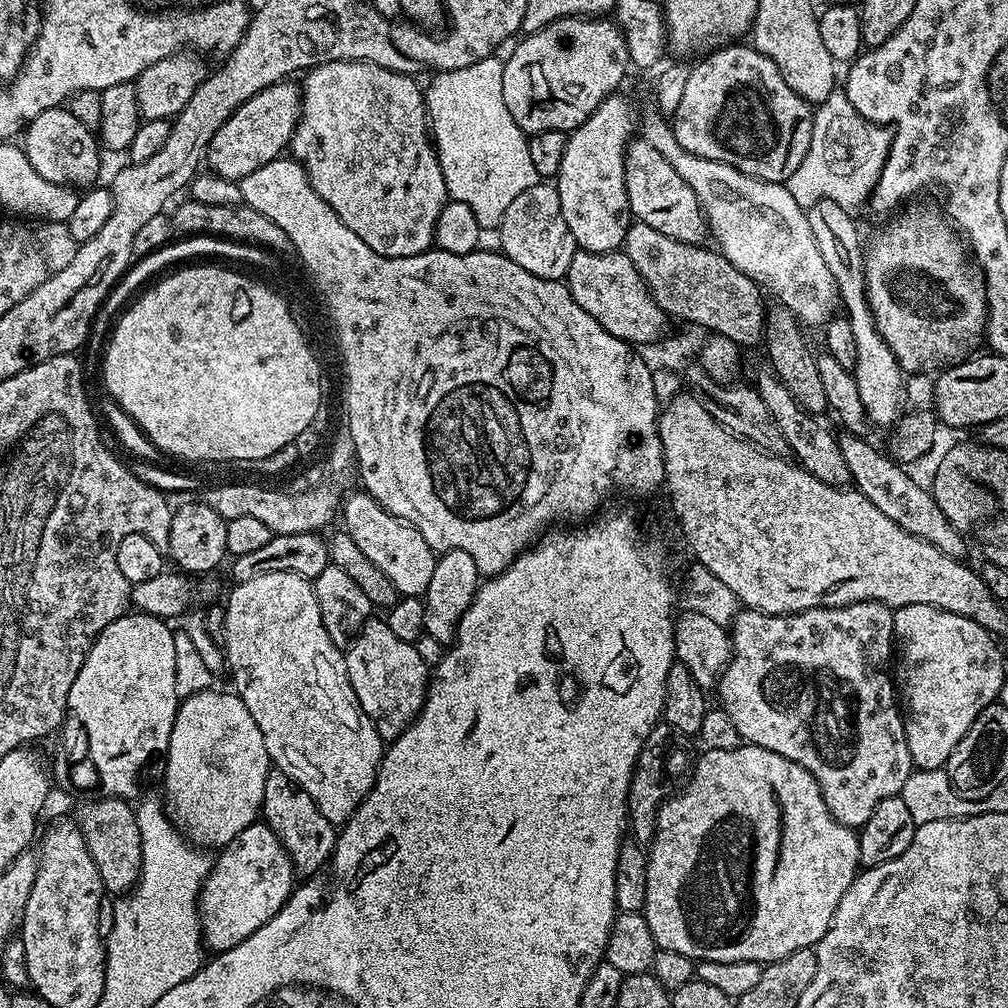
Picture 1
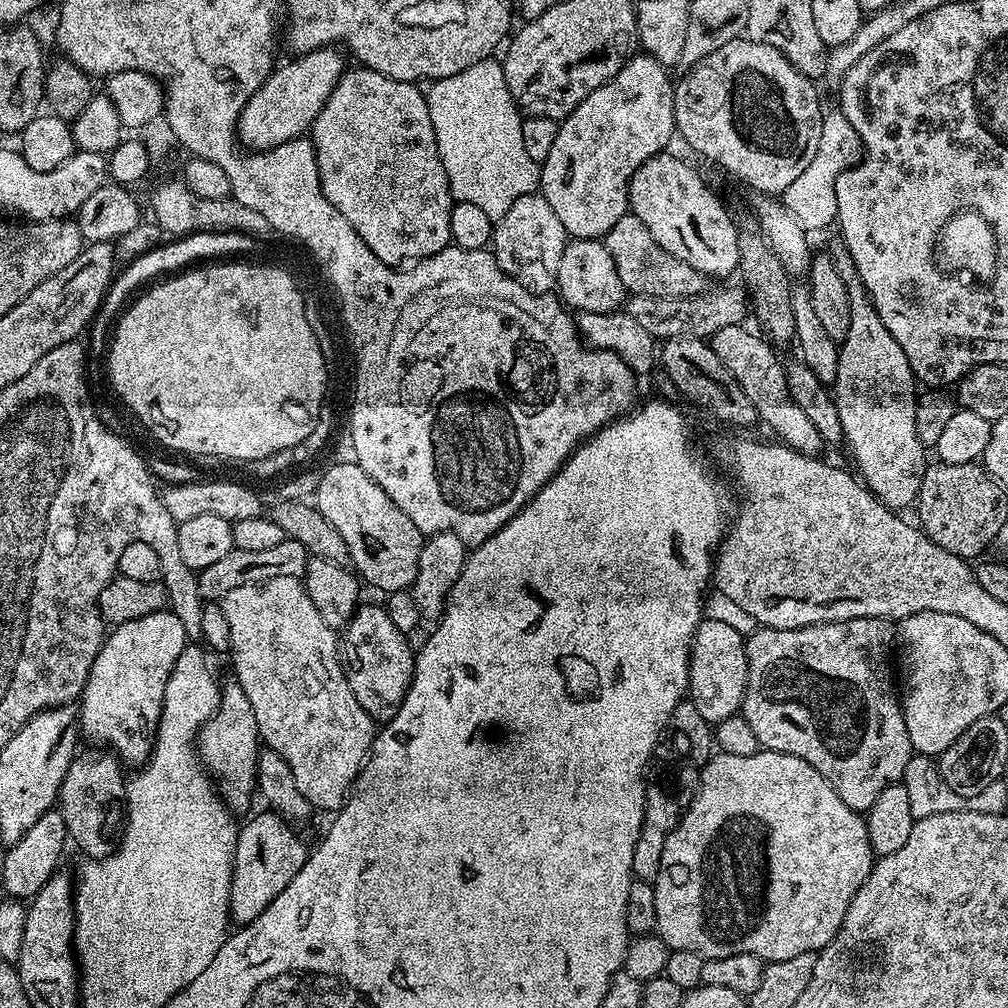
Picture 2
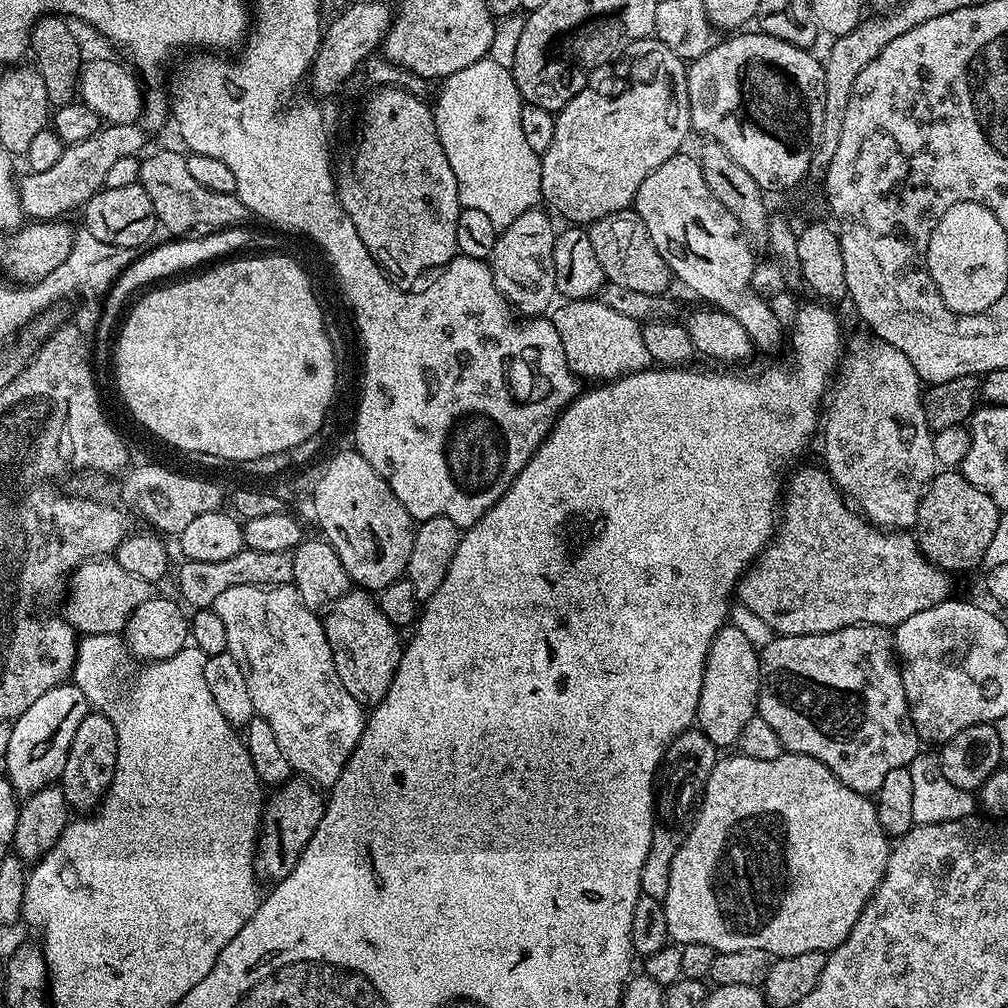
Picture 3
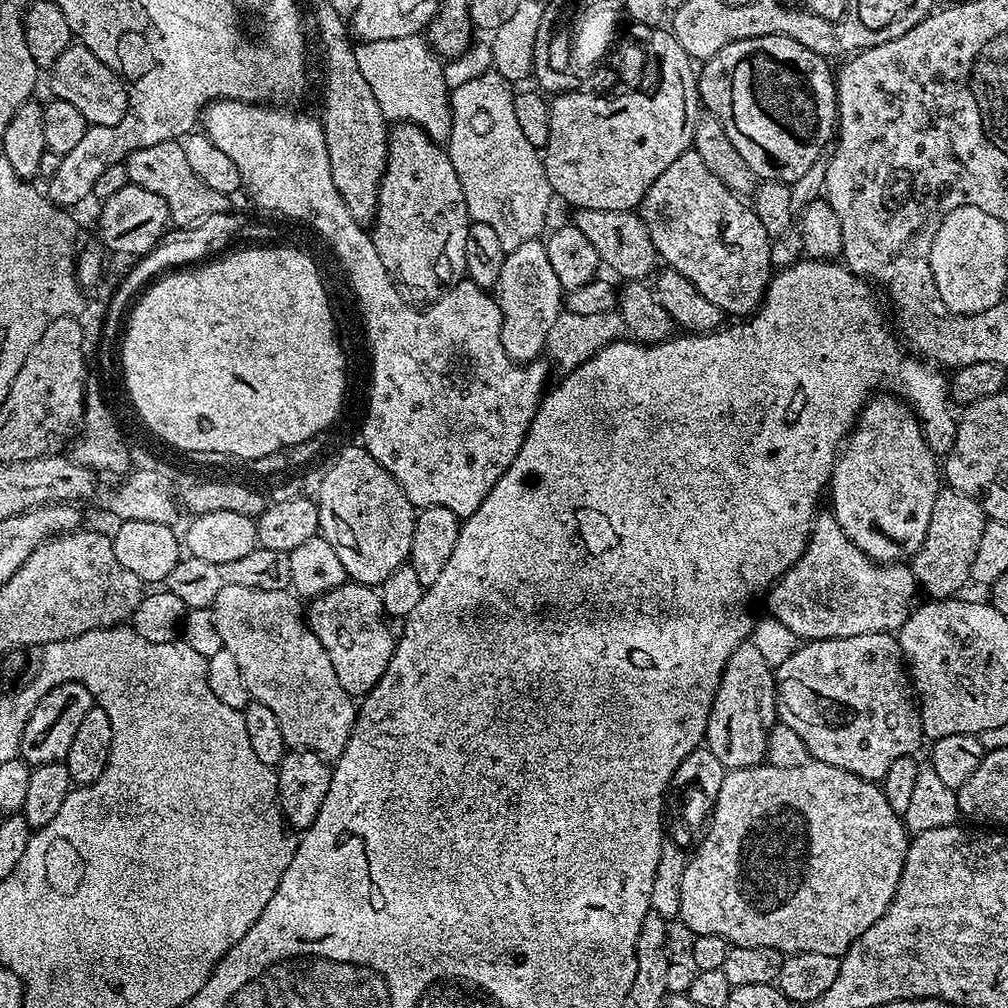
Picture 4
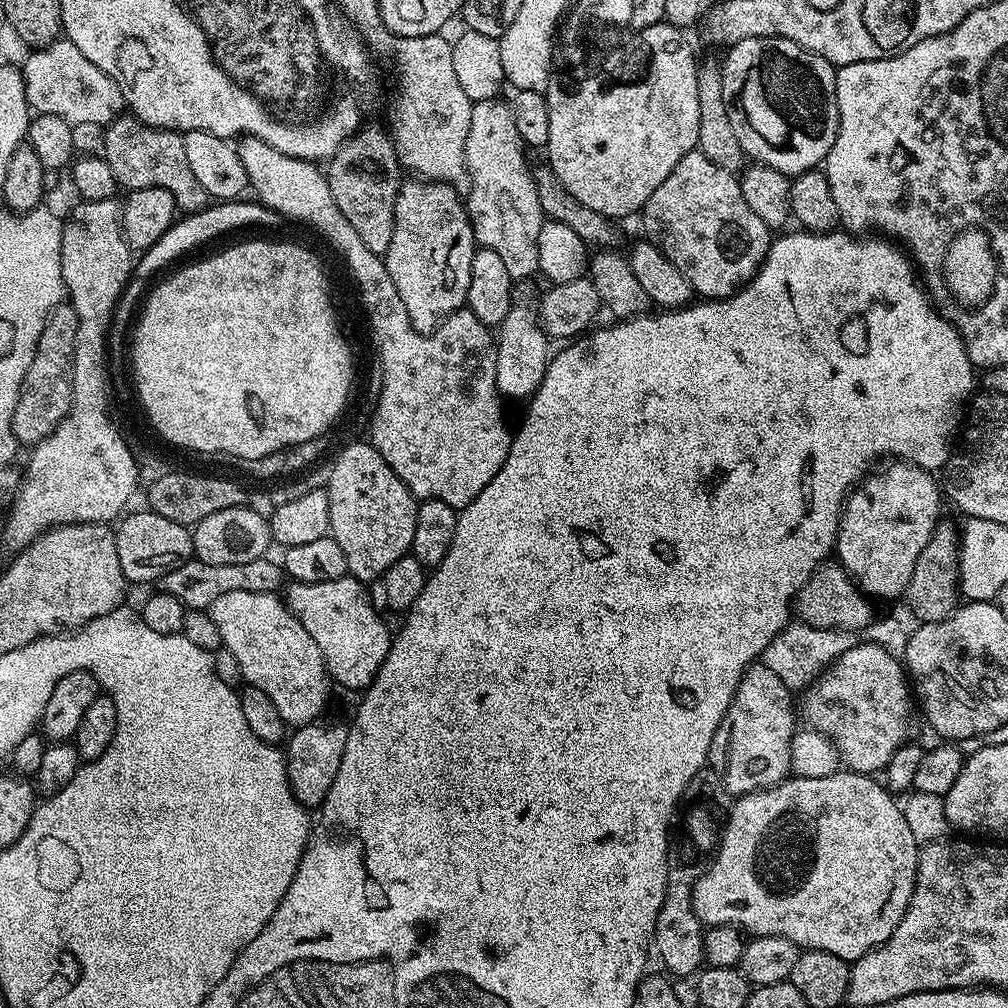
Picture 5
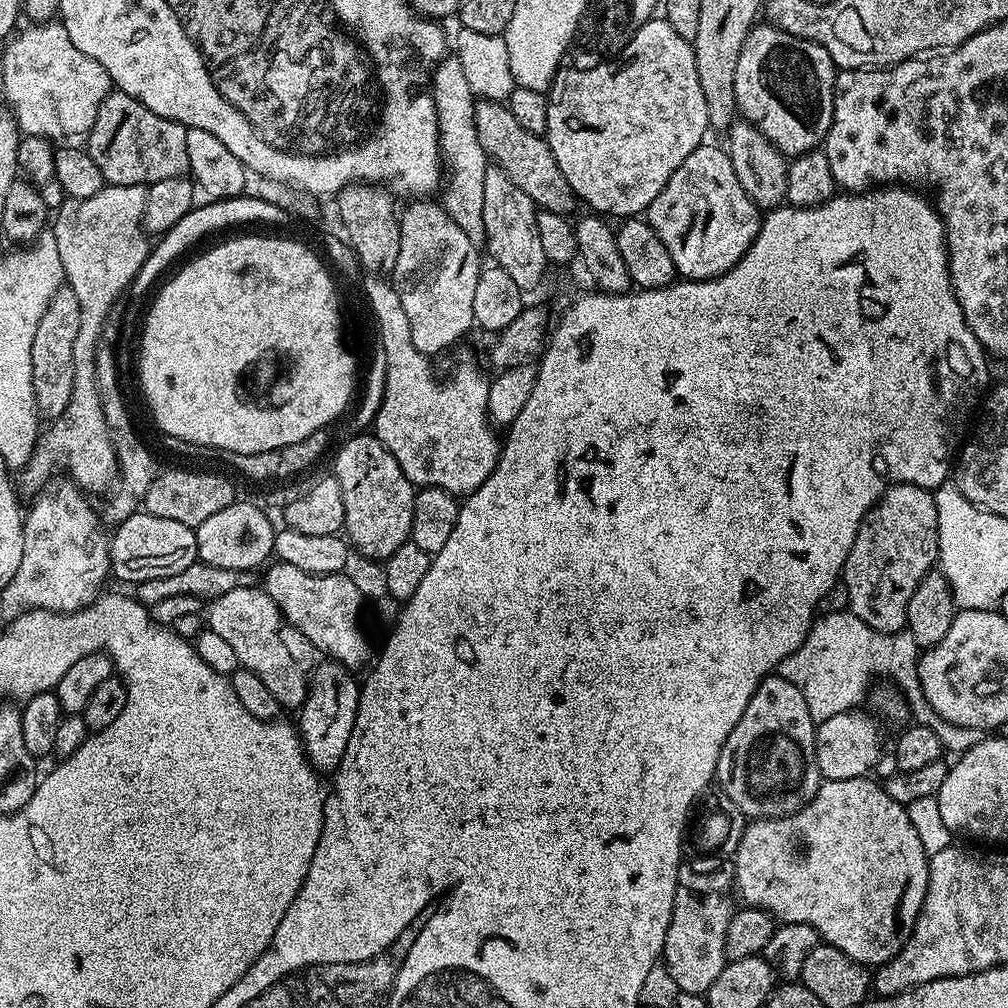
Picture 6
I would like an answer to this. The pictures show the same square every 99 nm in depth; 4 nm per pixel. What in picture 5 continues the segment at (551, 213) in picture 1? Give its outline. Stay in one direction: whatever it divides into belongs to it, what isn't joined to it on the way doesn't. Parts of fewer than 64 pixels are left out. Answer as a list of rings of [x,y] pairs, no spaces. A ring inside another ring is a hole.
[[[513,303],[509,313],[498,325],[496,342],[496,390],[509,401],[531,397],[538,390],[548,369],[550,338],[544,333],[535,307],[528,304]]]

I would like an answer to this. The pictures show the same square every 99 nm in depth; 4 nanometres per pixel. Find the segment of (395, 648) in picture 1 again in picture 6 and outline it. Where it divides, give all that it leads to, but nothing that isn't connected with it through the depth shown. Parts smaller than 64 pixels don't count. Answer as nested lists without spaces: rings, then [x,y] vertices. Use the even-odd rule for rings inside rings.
[[[279,562],[269,563],[267,568],[268,573],[262,576],[264,592],[276,603],[280,613],[300,629],[317,653],[324,652],[320,654],[353,670],[369,663],[373,652],[364,633],[364,624],[360,621],[360,588],[348,574],[335,572],[315,576],[306,574],[306,570],[298,570],[298,566]]]

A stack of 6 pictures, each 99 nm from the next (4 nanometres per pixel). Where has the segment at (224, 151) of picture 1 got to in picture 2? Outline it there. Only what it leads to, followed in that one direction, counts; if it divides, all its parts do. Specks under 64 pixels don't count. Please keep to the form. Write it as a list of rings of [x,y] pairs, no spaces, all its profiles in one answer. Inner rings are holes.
[[[336,46],[316,48],[313,52],[297,55],[289,64],[273,67],[271,75],[252,95],[250,102],[246,102],[238,118],[236,134],[241,145],[254,152],[268,152],[274,146],[282,146],[282,142],[301,139],[311,129],[318,114],[322,114],[326,98],[330,98],[334,86],[344,75],[343,55],[345,53]]]

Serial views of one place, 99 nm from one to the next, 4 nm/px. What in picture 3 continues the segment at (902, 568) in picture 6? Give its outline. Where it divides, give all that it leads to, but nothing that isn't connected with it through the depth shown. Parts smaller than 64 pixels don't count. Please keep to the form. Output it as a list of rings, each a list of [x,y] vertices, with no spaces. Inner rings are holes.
[[[861,330],[849,344],[847,341],[842,363],[839,365],[838,375],[826,404],[822,436],[823,432],[823,467],[837,488],[859,509],[864,519],[885,530],[911,529],[918,518],[922,494],[936,475],[938,465],[932,441],[934,433],[926,422],[924,413],[922,381],[914,366],[910,366],[910,358],[906,358],[902,350],[894,350],[890,342],[879,340],[864,330]]]

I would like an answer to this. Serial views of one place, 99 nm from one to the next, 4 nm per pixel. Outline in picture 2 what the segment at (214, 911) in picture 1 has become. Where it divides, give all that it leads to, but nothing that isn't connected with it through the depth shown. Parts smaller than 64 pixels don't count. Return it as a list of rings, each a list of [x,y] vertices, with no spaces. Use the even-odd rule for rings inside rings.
[[[265,810],[237,831],[228,903],[231,919],[237,925],[243,926],[258,918],[258,914],[262,914],[266,906],[270,906],[270,902],[274,902],[274,898],[278,898],[278,894],[294,882],[294,874],[302,870],[310,848],[304,845],[303,838],[292,828],[295,827],[283,816]]]

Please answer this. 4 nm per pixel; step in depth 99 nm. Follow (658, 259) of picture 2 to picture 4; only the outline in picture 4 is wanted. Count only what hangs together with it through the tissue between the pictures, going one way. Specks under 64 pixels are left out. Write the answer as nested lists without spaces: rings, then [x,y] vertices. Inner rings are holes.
[[[577,209],[572,223],[598,250],[598,258],[605,269],[609,268],[621,281],[647,281],[657,271],[656,247],[650,238],[650,230],[644,219],[635,211]]]

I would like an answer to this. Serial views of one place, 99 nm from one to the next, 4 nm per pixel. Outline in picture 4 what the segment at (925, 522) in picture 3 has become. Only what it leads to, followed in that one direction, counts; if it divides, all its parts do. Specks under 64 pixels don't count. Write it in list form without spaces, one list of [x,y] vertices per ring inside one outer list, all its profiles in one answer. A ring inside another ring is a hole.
[[[945,487],[936,496],[934,510],[930,514],[930,526],[926,538],[915,556],[911,557],[910,567],[919,591],[934,600],[951,600],[972,580],[974,558],[982,542],[986,517],[982,506],[966,494]]]

